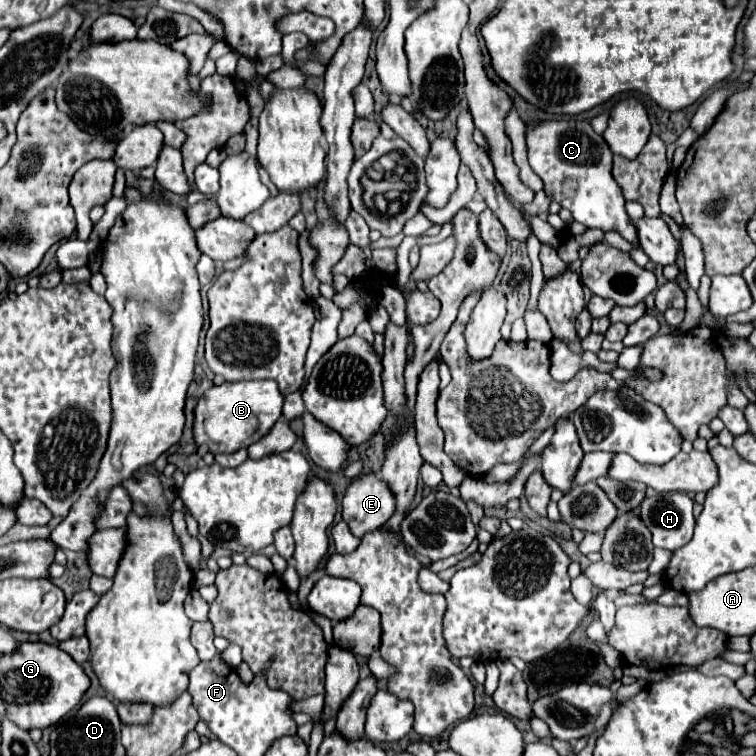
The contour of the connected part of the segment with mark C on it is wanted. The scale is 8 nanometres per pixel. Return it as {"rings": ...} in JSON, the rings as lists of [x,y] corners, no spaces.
{"rings":[[[561,119],[531,123],[527,129],[529,165],[543,179],[545,193],[551,201],[569,209],[575,221],[585,227],[597,227],[601,231],[617,231],[635,249],[639,249],[637,229],[625,211],[625,199],[621,187],[611,175],[613,153],[605,139],[597,135],[587,121]]]}

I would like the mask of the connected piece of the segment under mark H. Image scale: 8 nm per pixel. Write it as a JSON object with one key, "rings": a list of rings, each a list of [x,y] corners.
{"rings":[[[649,493],[639,509],[641,521],[649,527],[653,535],[653,545],[675,551],[683,547],[693,537],[695,517],[693,517],[693,499],[687,493]]]}

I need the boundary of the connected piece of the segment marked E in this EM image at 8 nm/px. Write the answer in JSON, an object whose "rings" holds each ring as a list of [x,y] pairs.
{"rings":[[[375,473],[355,479],[343,497],[343,521],[355,537],[377,531],[393,515],[393,493]]]}

